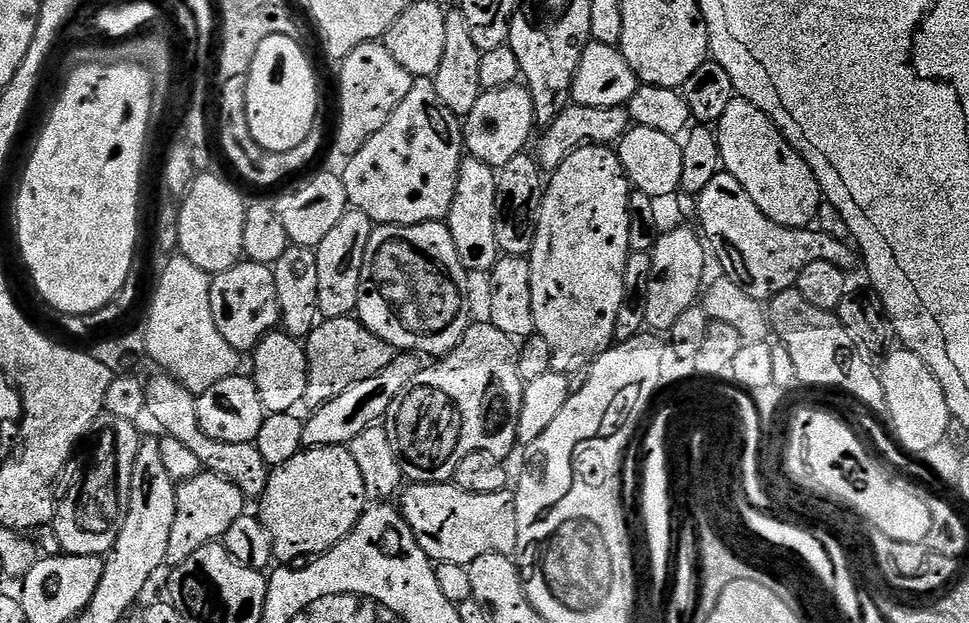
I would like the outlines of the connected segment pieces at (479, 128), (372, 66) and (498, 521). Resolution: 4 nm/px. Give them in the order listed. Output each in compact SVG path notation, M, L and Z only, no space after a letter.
M517 82L505 88L489 88L481 91L474 110L463 117L464 146L468 156L486 162L494 169L505 168L510 158L521 155L532 136L532 128L537 127L534 114L534 98L523 83Z
M382 42L358 46L349 56L344 57L339 68L340 125L336 128L336 148L341 152L341 157L347 158L353 156L358 150L362 150L362 146L366 146L366 142L370 142L370 138L374 138L374 134L378 134L378 130L386 126L386 118L390 118L390 114L398 110L398 102L402 102L402 98L410 94L414 77L390 55L390 50L386 50Z
M455 482L446 484L413 484L403 489L398 507L404 513L410 530L436 564L467 566L481 554L512 556L518 546L516 498L511 491L494 494L470 494Z

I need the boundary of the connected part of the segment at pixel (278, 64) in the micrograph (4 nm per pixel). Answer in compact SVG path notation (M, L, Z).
M271 36L256 48L252 55L252 65L248 67L248 85L246 86L246 118L250 126L250 134L258 146L271 152L289 152L310 134L310 130L317 127L316 111L320 108L320 88L316 85L316 72L299 44L296 36Z

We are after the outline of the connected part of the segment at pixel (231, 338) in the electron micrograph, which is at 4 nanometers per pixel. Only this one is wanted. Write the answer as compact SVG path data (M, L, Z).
M245 259L230 270L215 273L210 286L210 314L214 314L218 334L222 334L236 352L251 353L265 335L281 327L278 290L274 286L271 267Z

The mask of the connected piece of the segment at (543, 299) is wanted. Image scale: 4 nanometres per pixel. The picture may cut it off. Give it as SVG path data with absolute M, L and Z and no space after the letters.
M587 144L574 150L551 173L544 189L538 218L538 234L530 253L530 298L534 302L535 335L546 338L552 351L552 367L557 372L583 373L592 361L614 344L618 306L624 297L624 271L630 251L630 214L628 213L628 175L615 147Z

